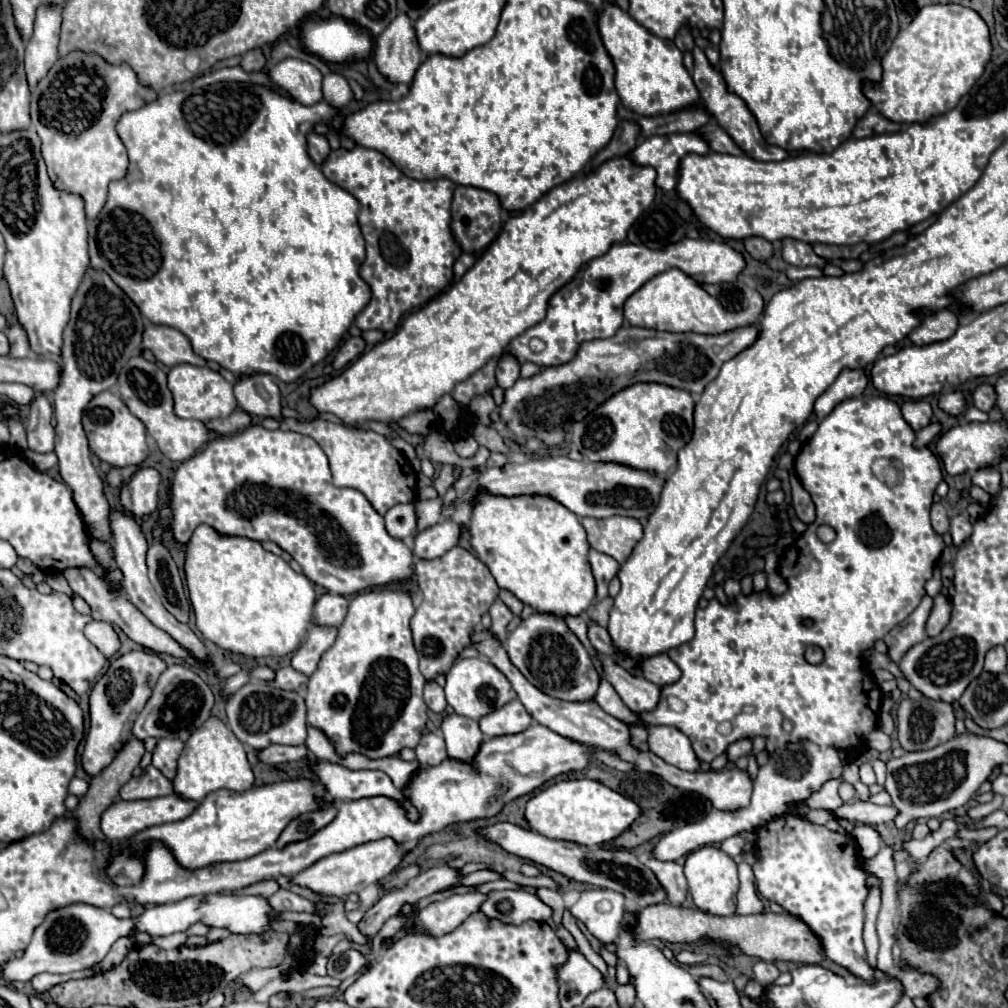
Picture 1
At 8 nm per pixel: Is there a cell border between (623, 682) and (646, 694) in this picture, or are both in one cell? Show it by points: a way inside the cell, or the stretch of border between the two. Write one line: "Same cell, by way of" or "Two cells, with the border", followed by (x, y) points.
Same cell, by way of (634, 694)

